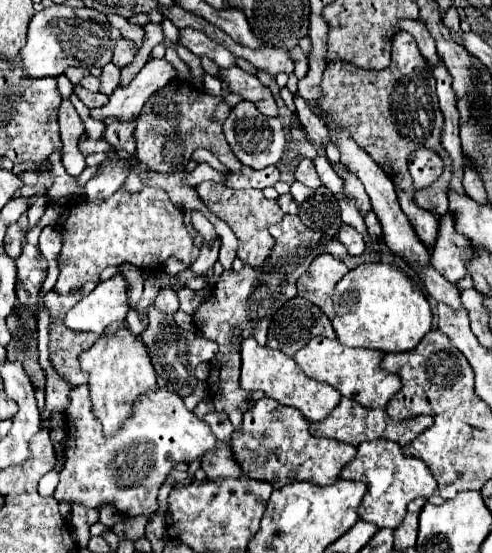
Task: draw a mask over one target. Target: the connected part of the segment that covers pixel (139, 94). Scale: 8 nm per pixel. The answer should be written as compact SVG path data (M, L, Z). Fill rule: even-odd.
M149 59L141 73L137 73L127 87L117 87L111 93L109 103L101 109L91 109L89 117L95 121L115 117L117 121L129 123L135 115L139 115L145 101L175 77L177 73L171 63L165 59Z

